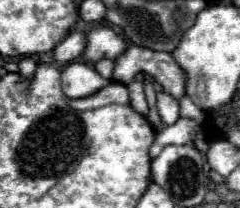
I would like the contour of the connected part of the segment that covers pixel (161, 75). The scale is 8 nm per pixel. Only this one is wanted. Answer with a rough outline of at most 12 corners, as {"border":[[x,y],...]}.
{"border":[[129,42],[115,58],[113,80],[127,86],[145,72],[175,100],[185,74],[169,52]]}

